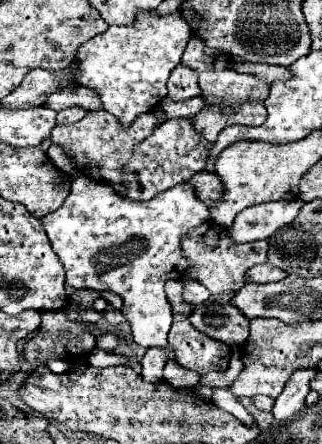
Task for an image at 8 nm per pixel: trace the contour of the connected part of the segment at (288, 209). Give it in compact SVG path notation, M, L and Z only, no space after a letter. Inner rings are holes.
M300 199L294 201L278 201L278 203L262 203L244 209L238 213L234 225L228 229L234 241L256 241L268 239L274 231L294 221L296 213L304 203Z

